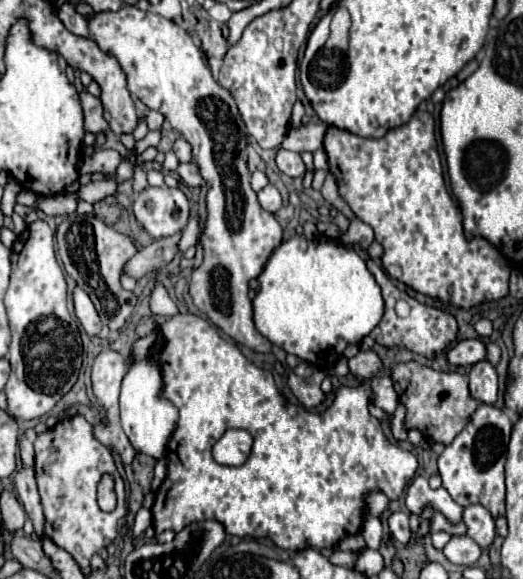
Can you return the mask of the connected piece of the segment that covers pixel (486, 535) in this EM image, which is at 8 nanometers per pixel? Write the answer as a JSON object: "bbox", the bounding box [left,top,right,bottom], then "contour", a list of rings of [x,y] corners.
{"bbox":[462,505,496,549],"contour":[[[468,505],[464,507],[462,521],[468,527],[468,535],[484,549],[494,541],[496,529],[494,529],[494,517],[490,511],[482,505]]]}

